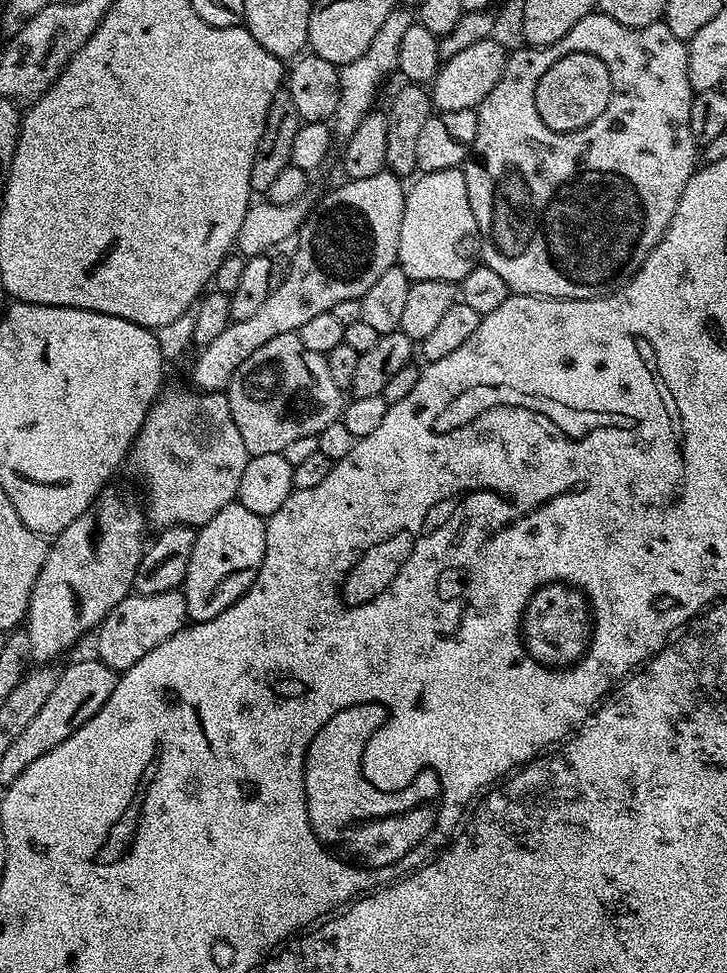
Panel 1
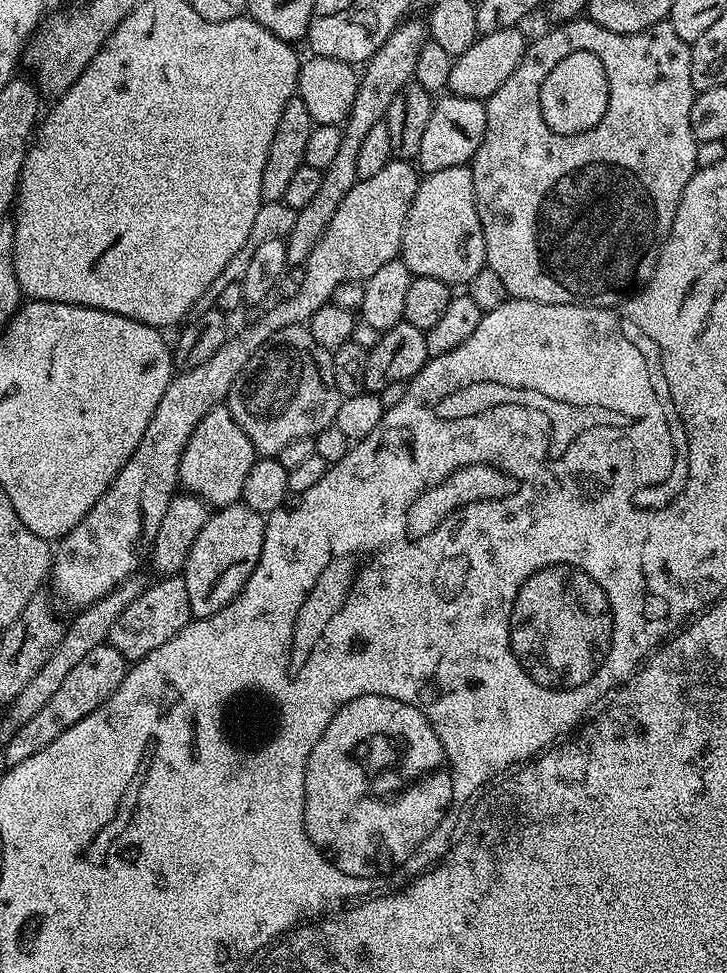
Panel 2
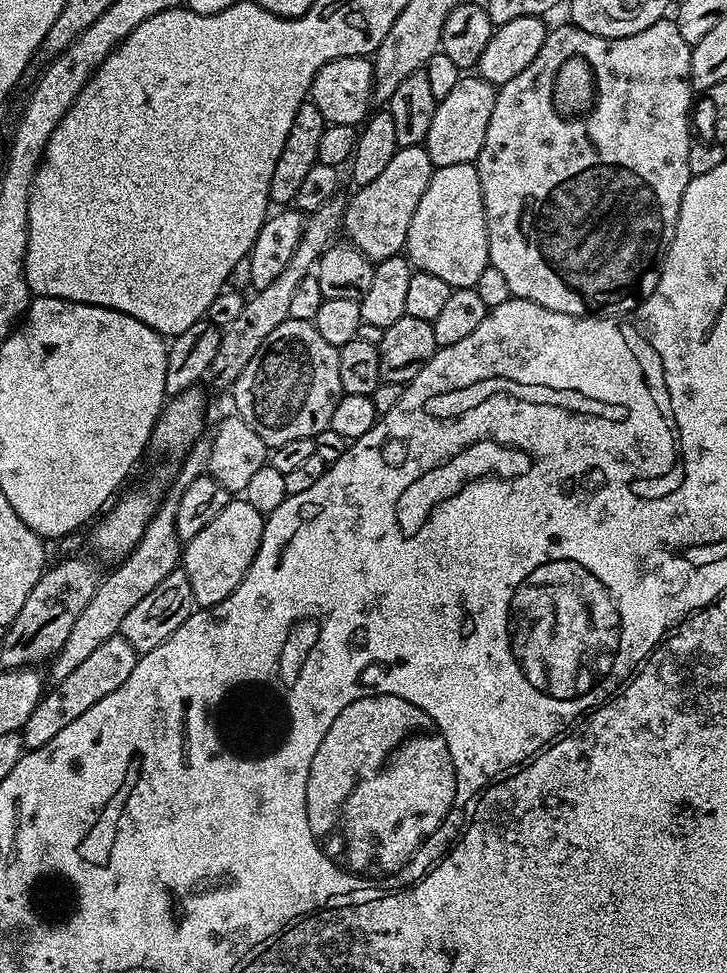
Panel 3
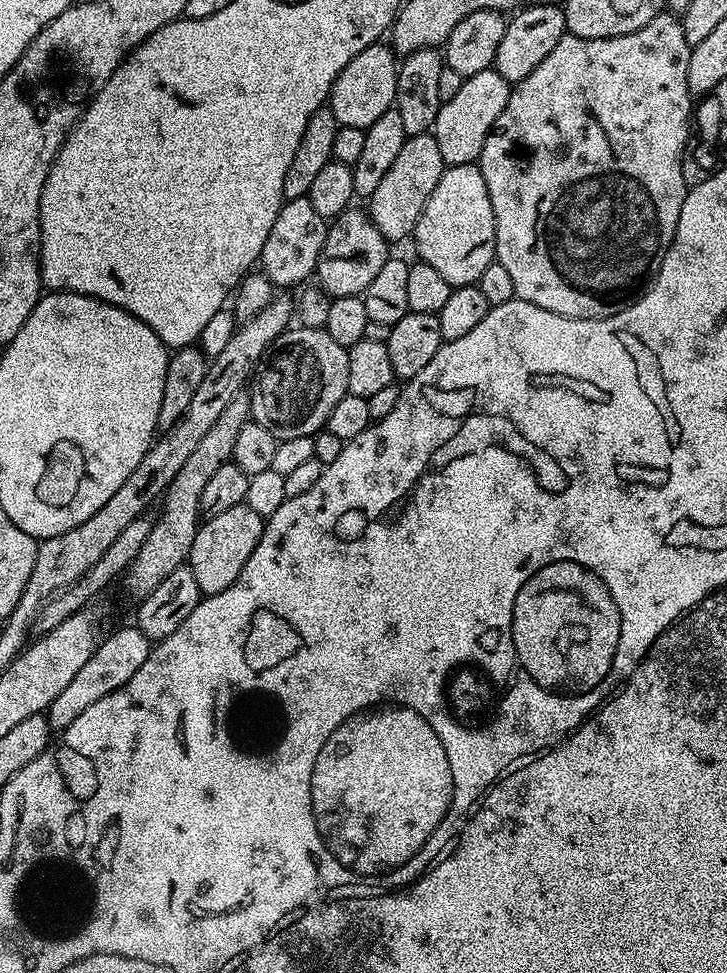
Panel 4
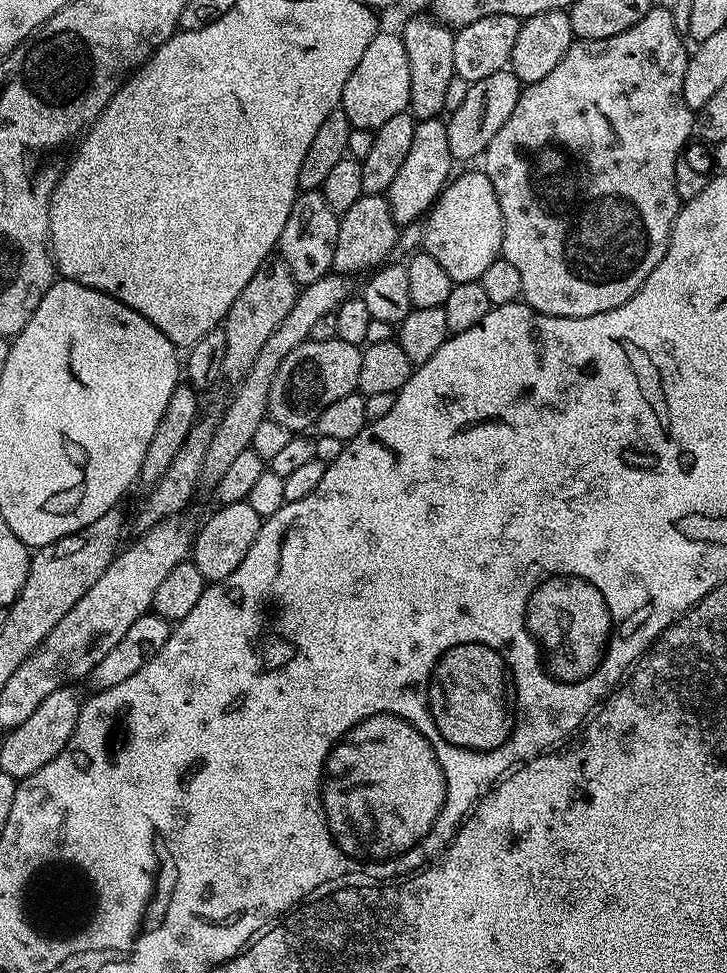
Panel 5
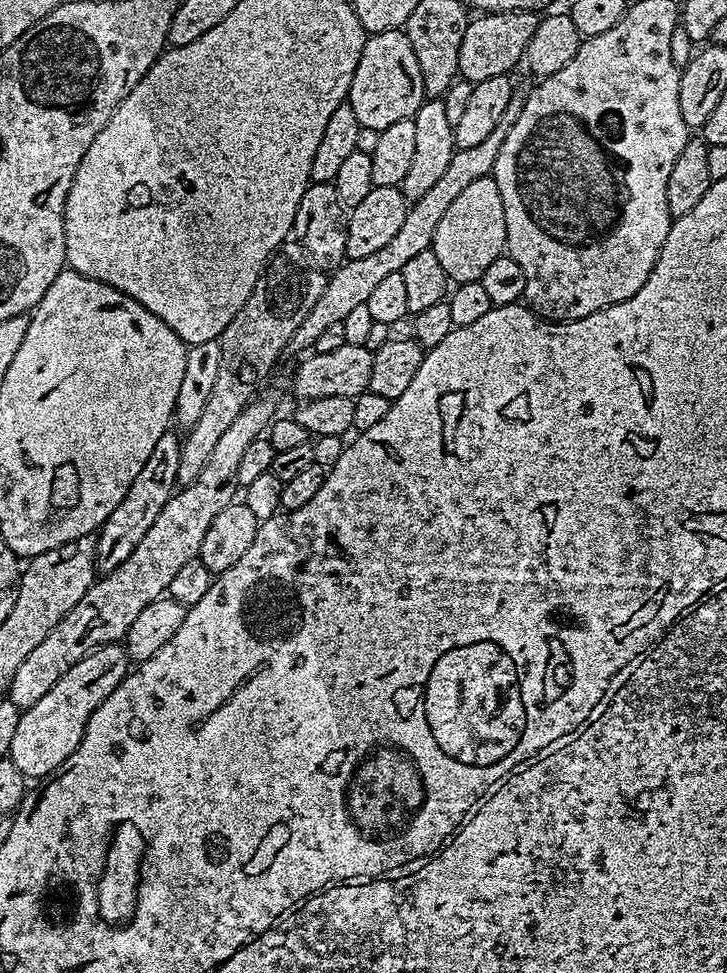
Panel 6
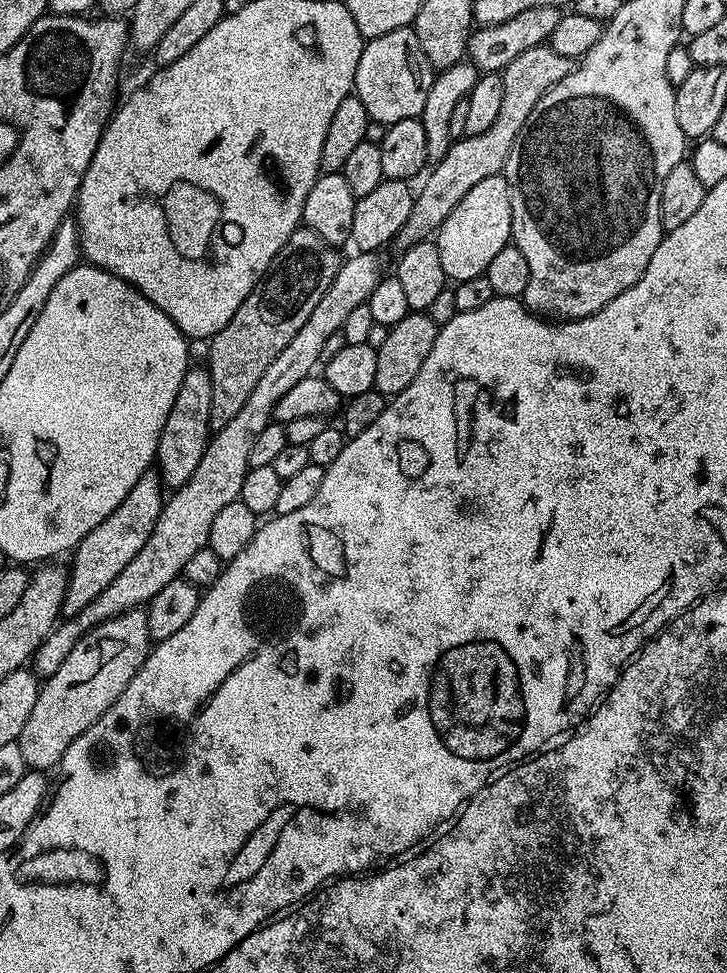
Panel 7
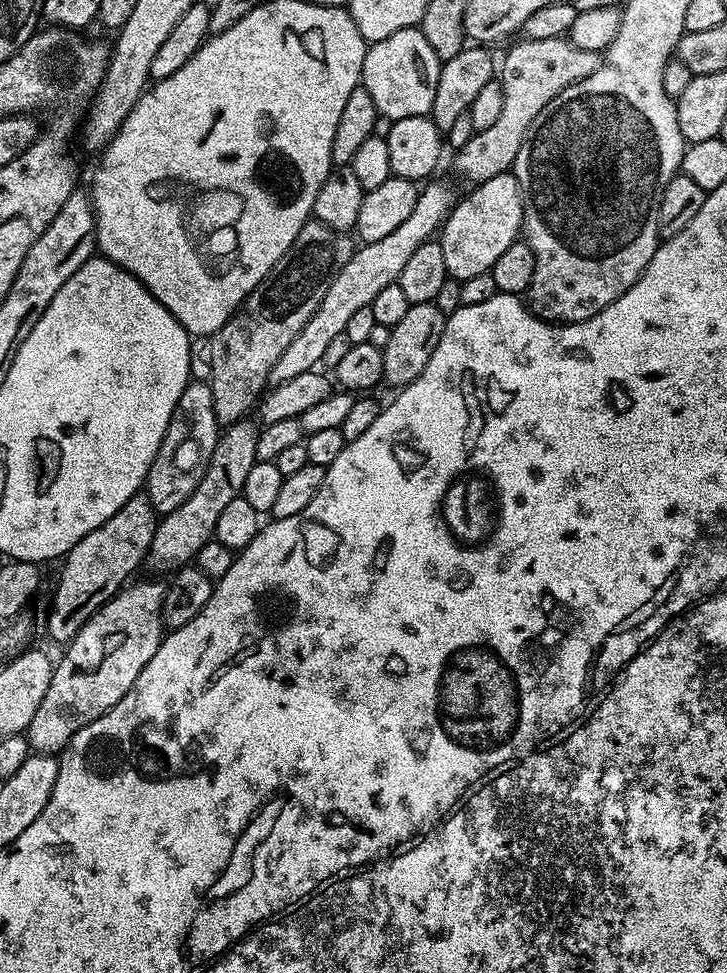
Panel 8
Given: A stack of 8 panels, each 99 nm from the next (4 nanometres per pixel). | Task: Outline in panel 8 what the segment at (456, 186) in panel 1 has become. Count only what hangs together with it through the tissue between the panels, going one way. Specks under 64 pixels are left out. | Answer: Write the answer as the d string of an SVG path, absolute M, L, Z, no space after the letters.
M511 171L494 174L494 178L479 181L473 188L476 189L465 200L464 197L457 199L456 207L452 209L438 233L442 255L446 257L446 270L451 279L458 281L491 272L494 262L498 262L498 257L518 239L524 227L524 199Z

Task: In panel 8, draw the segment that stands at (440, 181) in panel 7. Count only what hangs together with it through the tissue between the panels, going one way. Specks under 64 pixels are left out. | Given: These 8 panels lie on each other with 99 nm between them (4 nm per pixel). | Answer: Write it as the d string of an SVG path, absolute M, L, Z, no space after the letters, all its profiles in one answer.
M520 38L516 42L505 54L504 64L502 60L498 68L504 99L502 115L494 121L494 126L475 132L470 142L466 142L466 146L455 153L457 170L468 172L472 182L489 180L494 178L494 174L509 171L514 158L518 158L518 149L522 146L522 138L526 138L526 130L530 130L530 122L534 122L534 118L538 118L538 114L542 114L542 110L546 110L546 106L558 98L562 90L594 74L602 63L601 53L578 50L578 46L574 46L567 38Z

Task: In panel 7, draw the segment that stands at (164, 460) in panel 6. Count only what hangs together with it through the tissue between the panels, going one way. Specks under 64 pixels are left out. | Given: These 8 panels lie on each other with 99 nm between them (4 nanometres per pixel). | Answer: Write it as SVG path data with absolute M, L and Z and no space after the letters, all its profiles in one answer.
M149 470L134 482L134 490L122 498L122 502L111 512L86 538L82 538L71 553L72 564L68 568L68 585L66 586L66 598L62 602L62 613L65 617L77 616L126 566L134 559L134 554L146 546L146 538L154 534L154 526L164 509L166 489L161 481L159 471Z

